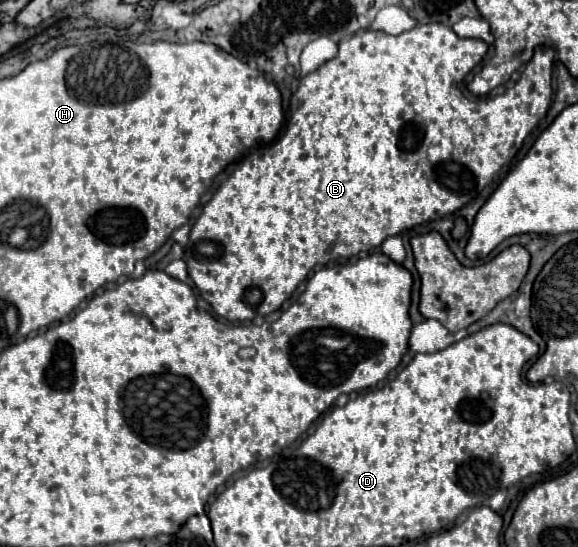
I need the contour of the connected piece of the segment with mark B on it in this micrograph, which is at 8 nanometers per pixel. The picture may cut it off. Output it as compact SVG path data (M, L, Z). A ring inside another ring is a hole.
M416 24L412 30L406 30L398 36L390 36L376 30L364 30L364 34L354 34L352 38L346 38L338 44L338 56L322 64L316 72L304 76L300 80L298 90L292 94L290 100L290 122L286 126L286 132L280 140L254 150L250 156L246 156L238 168L230 174L230 178L216 190L212 200L204 206L200 218L192 226L190 242L184 248L188 274L194 280L196 288L200 290L202 298L214 308L214 312L228 320L228 322L244 322L254 320L256 316L266 316L270 312L276 312L296 290L296 286L308 276L308 272L314 266L326 266L328 262L334 262L338 258L352 258L362 252L370 252L372 248L378 248L386 238L396 236L404 230L414 228L416 224L448 216L462 206L466 206L470 200L476 198L494 178L494 174L508 164L522 140L530 134L530 130L544 118L548 112L548 106L552 102L552 64L554 64L554 50L550 46L538 46L534 50L532 60L525 65L524 72L516 86L509 87L505 93L494 98L469 99L462 94L458 86L462 86L464 76L480 64L480 60L486 54L486 42L474 40L474 38L460 38L454 34L450 26L444 24Z

